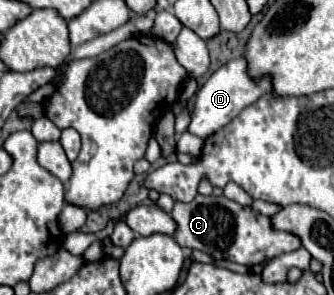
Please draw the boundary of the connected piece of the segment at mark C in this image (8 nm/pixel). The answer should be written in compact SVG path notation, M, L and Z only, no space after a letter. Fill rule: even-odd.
M197 195L191 203L175 203L171 217L177 223L173 239L181 247L199 249L213 259L249 265L301 247L301 239L295 233L281 233L279 229L273 229L267 215L261 215L251 207L243 207L225 195Z

